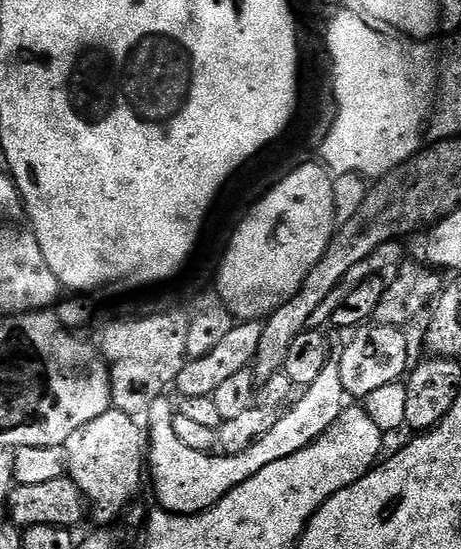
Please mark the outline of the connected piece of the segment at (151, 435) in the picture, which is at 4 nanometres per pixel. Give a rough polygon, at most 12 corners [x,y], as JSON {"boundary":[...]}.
{"boundary":[[327,360],[243,456],[185,447],[166,395],[145,413],[145,460],[160,509],[198,517],[265,466],[320,440],[345,407]]}

